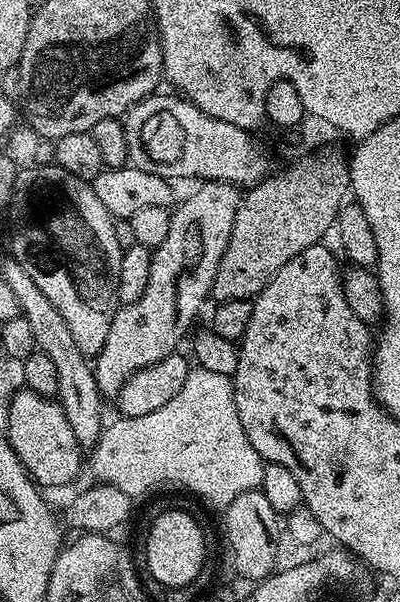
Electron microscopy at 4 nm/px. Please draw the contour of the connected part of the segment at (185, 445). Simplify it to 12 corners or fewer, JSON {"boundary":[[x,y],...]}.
{"boundary":[[195,366],[165,406],[108,423],[89,456],[138,498],[211,504],[262,485],[232,377]]}

